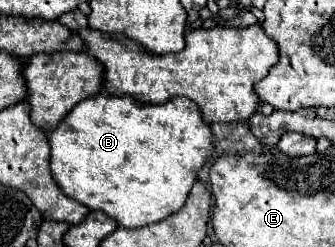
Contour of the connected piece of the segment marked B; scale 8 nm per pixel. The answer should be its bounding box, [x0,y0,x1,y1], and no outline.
[49,95,213,227]

